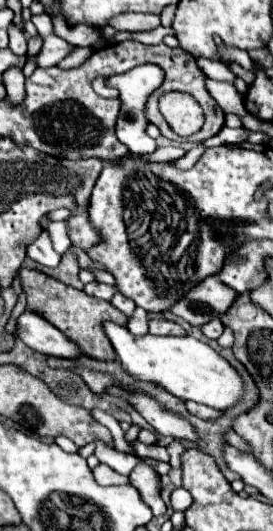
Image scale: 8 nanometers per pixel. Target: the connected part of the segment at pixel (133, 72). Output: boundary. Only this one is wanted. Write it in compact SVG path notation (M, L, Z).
M138 65L126 73L120 75L110 75L106 77L106 85L114 87L120 91L120 115L116 123L116 137L132 151L132 153L154 153L156 151L156 141L146 133L148 119L146 119L146 101L156 91L164 81L164 71L158 65Z

